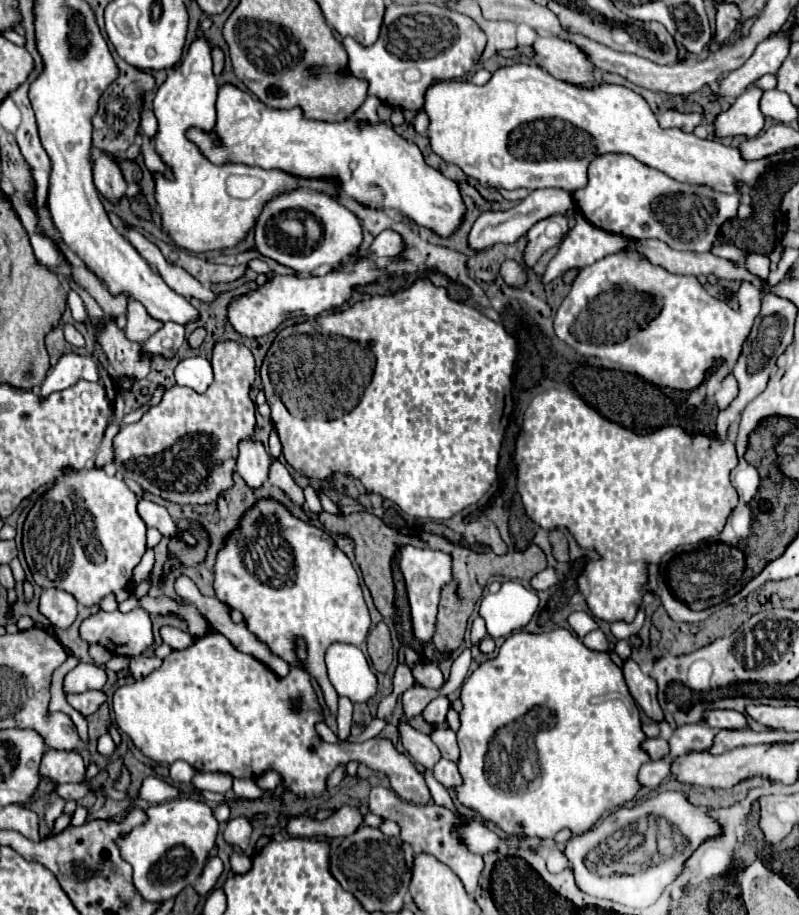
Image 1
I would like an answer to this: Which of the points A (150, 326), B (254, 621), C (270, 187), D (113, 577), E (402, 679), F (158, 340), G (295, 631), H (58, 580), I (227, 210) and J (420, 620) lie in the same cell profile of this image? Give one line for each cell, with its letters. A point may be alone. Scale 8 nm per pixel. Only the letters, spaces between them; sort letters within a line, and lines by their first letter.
A
B G
C I
D H
E
F
J

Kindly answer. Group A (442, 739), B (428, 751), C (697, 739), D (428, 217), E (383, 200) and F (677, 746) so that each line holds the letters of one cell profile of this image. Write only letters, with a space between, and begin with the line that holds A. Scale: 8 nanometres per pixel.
A
B
C F
D E

